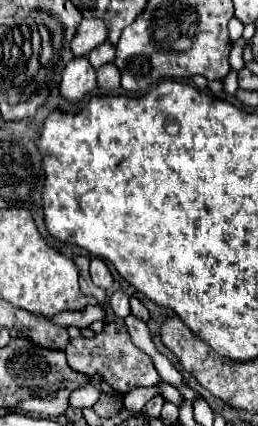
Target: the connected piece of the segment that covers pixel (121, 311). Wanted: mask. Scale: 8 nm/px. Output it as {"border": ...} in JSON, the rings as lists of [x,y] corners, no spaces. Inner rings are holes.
{"border":[[[115,292],[115,294],[111,296],[109,304],[111,304],[111,310],[113,310],[117,316],[121,316],[121,318],[125,318],[125,316],[129,316],[129,314],[131,314],[129,298],[127,298],[127,294],[125,294],[125,292]]]}

